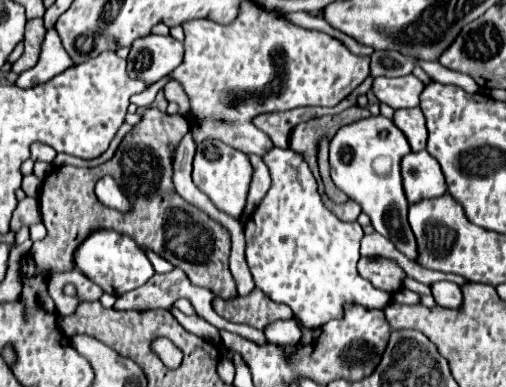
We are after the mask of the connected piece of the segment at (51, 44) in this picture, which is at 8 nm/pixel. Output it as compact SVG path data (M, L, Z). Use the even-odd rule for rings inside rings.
M52 28L52 30L48 30L48 34L44 38L40 60L36 62L36 66L32 66L32 68L24 70L22 74L18 74L16 86L20 86L20 88L32 88L32 86L36 86L40 82L46 82L52 76L64 72L70 66L72 66L72 60L66 54L66 50L62 48L56 30Z

